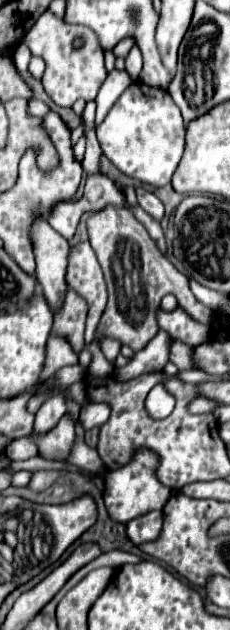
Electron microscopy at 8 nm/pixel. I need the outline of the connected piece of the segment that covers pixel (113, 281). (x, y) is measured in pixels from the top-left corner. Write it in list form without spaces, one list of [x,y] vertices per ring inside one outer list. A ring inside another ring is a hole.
[[[106,208],[90,216],[88,236],[106,278],[108,304],[102,314],[102,322],[98,324],[96,338],[86,346],[92,354],[92,360],[86,366],[82,384],[88,384],[92,378],[104,378],[114,370],[114,366],[100,353],[98,345],[100,336],[118,338],[122,344],[128,344],[134,352],[138,352],[150,342],[150,338],[153,338],[159,331],[156,311],[166,294],[173,294],[178,298],[178,304],[186,312],[190,312],[194,320],[202,324],[212,322],[214,312],[196,300],[196,296],[188,288],[188,278],[180,270],[176,270],[176,266],[158,250],[156,242],[150,238],[146,228],[134,218],[130,210]],[[140,318],[144,318],[142,323],[140,323]]]

